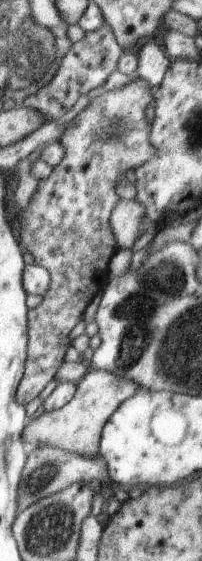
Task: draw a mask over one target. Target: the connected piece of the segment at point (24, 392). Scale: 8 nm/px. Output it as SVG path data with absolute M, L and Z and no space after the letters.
M139 79L119 88L95 92L89 105L66 123L66 131L58 143L64 147L64 157L47 179L39 181L28 205L18 215L21 248L32 254L36 264L49 271L51 279L50 289L42 296L42 303L36 309L28 310L27 360L17 387L17 399L21 404L26 405L36 399L54 379L64 362L68 346L72 344L68 338L70 331L78 324L92 299L107 286L110 260L119 247L110 225L112 209L121 200L116 186L126 178L132 179L131 173L136 171L136 167L148 163L156 153L150 140L153 121L146 116L146 109L154 100L153 90Z

